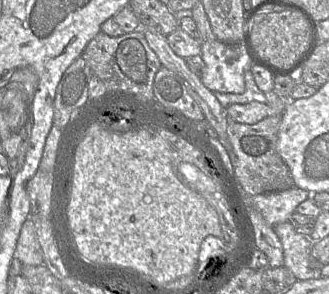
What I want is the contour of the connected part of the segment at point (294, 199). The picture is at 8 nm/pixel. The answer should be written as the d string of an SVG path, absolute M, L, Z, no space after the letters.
M296 186L283 191L269 192L252 197L253 206L261 213L268 225L287 222L296 207L308 199L308 191Z

